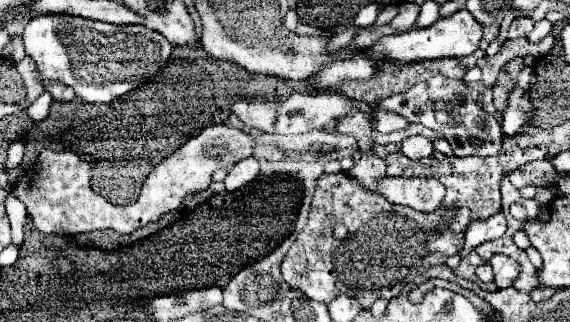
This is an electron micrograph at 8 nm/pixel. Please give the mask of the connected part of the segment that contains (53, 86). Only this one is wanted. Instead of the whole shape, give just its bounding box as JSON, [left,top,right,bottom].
[40,77,74,101]

